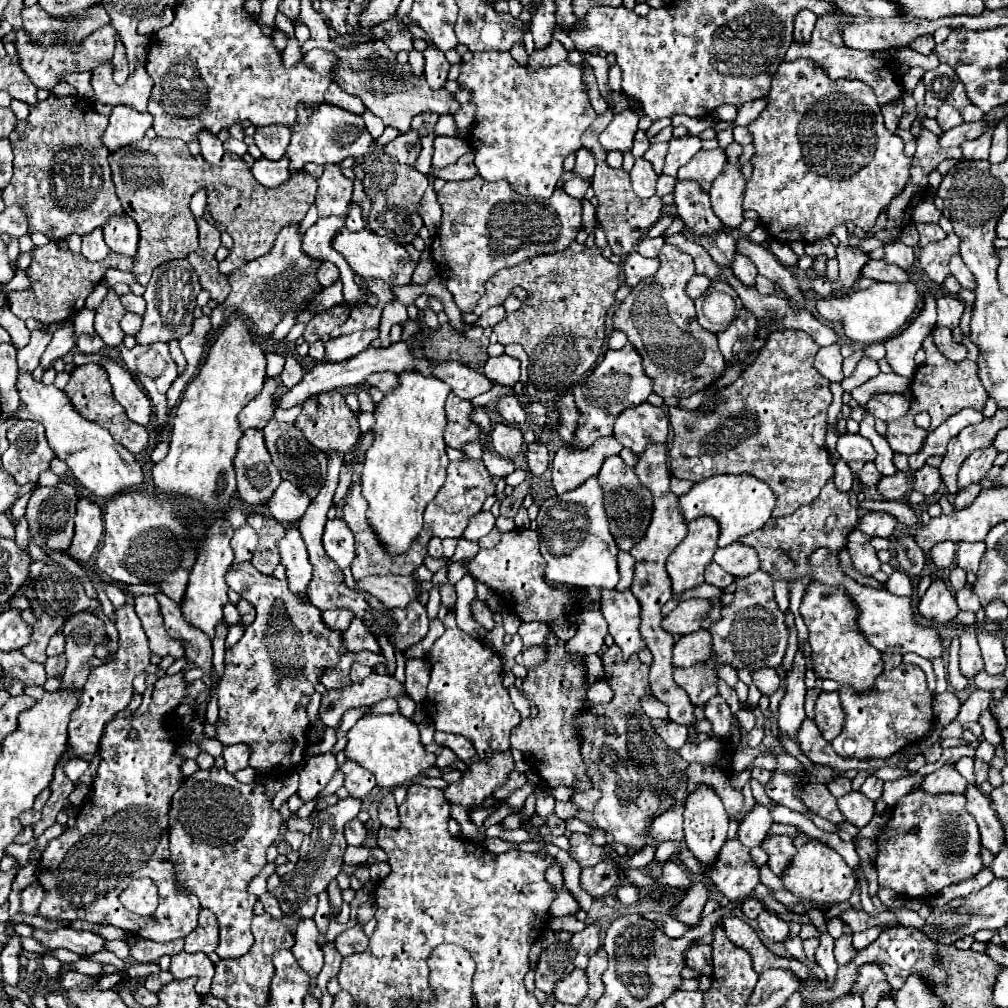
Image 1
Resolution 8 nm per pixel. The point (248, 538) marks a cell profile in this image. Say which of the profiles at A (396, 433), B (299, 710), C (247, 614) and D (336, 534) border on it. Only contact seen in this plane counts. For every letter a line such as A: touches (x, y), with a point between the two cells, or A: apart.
A: apart
B: touches (241, 562)
C: apart
D: apart

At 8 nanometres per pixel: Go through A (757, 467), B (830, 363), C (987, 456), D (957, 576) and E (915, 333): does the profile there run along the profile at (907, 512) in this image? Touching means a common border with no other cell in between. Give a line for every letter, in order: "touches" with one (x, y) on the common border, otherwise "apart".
A: apart
B: apart
C: apart
D: apart
E: apart

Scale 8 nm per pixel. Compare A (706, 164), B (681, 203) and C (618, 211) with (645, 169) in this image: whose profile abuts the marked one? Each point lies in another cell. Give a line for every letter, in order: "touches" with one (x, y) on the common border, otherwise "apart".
A: apart
B: apart
C: touches (635, 192)

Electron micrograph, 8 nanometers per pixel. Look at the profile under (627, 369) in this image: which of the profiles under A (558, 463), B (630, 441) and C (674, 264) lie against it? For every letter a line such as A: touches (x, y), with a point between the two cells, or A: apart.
A: touches (591, 446)
B: touches (623, 412)
C: touches (641, 364)

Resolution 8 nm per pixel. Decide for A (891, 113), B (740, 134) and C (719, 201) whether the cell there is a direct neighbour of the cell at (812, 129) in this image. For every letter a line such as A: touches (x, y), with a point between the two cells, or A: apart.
A: touches (884, 121)
B: touches (751, 134)
C: touches (743, 196)

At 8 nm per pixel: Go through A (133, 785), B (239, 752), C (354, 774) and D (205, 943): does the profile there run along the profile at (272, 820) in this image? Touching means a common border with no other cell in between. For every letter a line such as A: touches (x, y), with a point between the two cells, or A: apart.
A: touches (170, 851)
B: touches (228, 771)
C: apart
D: touches (218, 924)

